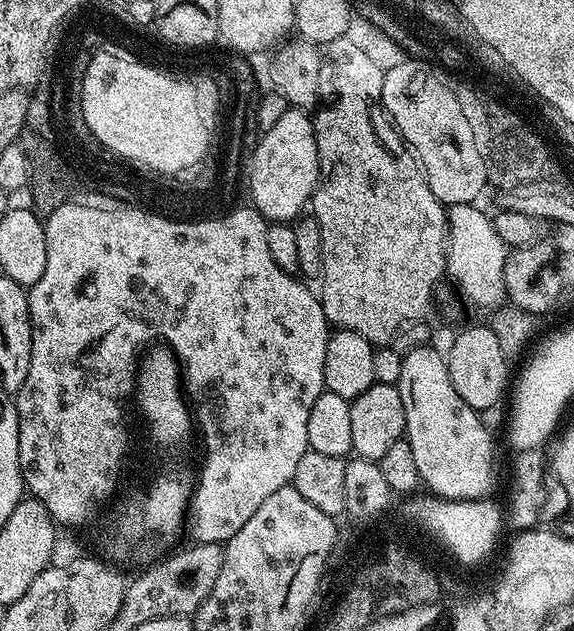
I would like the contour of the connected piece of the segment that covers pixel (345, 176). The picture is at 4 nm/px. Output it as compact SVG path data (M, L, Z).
M358 49L355 53L347 55L343 61L334 65L334 102L331 105L323 104L313 114L314 134L316 135L316 151L318 152L318 186L314 188L312 198L312 216L320 223L320 235L324 239L324 267L320 278L320 300L322 310L327 321L335 330L347 329L356 331L356 335L364 335L370 344L375 347L386 347L398 332L403 332L404 327L413 322L421 322L429 311L430 304L433 306L436 301L436 290L439 288L441 277L447 276L446 272L446 242L448 240L448 226L446 223L447 206L442 205L436 195L428 187L425 177L421 172L402 173L402 165L382 146L378 133L374 130L374 117L370 114L370 108L382 96L382 84L384 83L383 66L378 66L364 50Z

